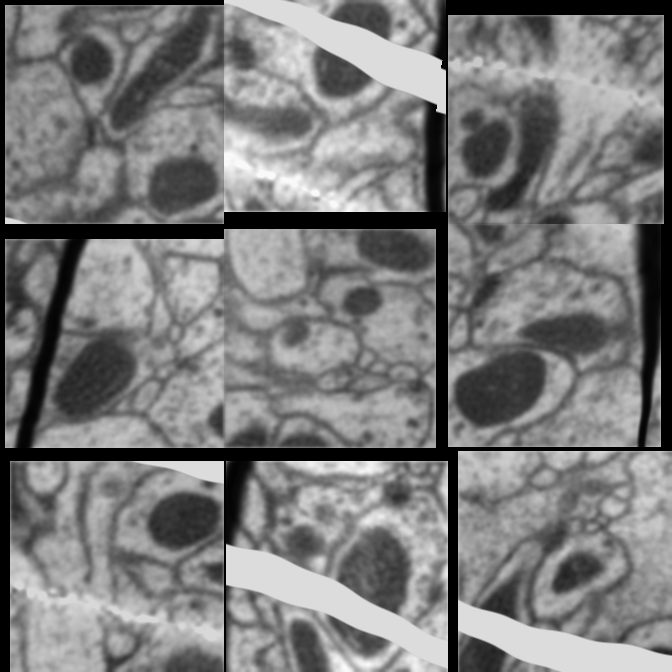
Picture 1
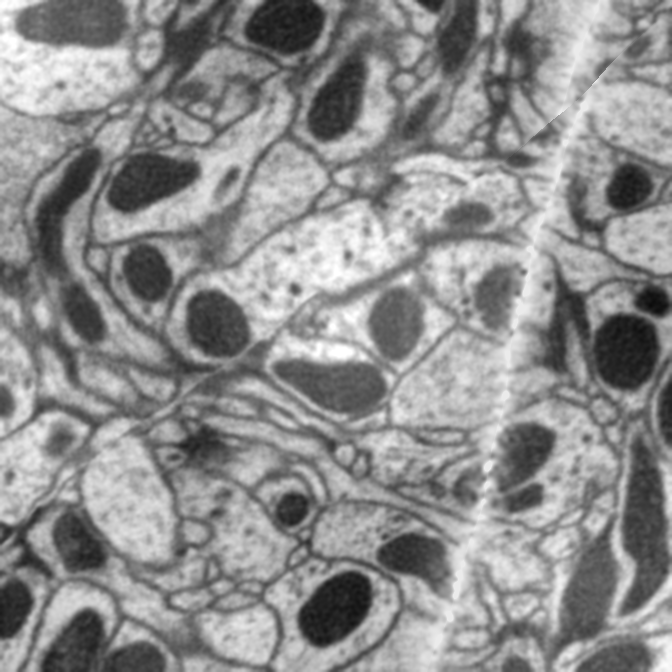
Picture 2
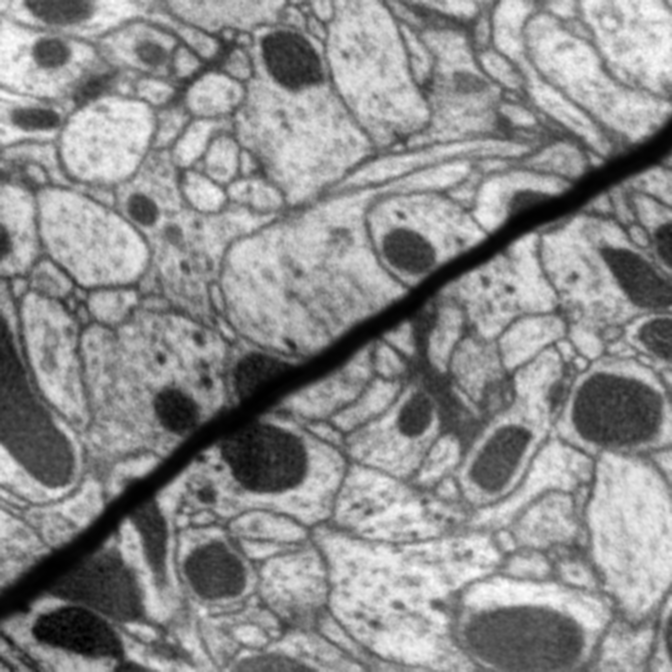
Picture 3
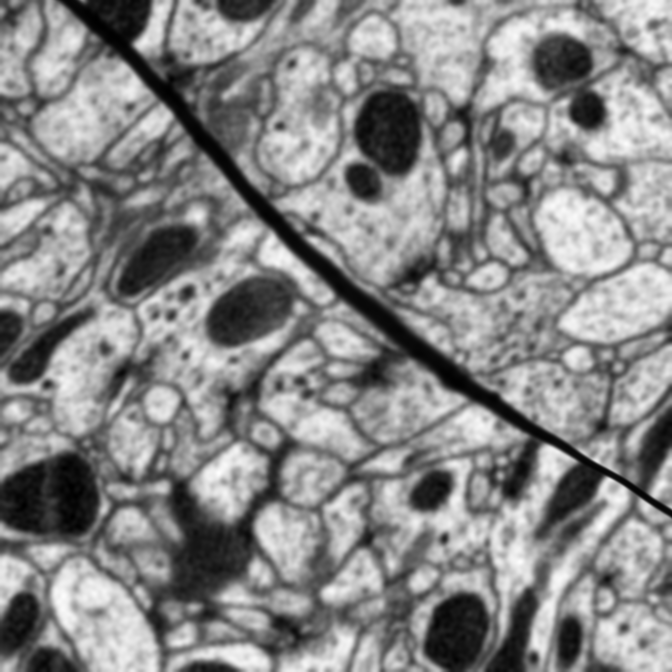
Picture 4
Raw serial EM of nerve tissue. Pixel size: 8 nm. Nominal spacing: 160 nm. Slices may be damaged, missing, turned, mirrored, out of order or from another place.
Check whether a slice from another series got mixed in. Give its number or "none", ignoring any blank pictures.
none

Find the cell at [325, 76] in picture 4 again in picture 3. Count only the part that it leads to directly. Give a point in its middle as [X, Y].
[368, 67]

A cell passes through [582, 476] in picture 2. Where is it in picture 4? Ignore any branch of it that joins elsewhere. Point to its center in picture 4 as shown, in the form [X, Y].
[430, 515]

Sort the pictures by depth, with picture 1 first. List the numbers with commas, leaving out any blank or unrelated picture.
1, 2, 3, 4

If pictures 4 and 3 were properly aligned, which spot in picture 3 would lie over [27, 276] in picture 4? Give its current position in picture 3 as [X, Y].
[665, 202]

